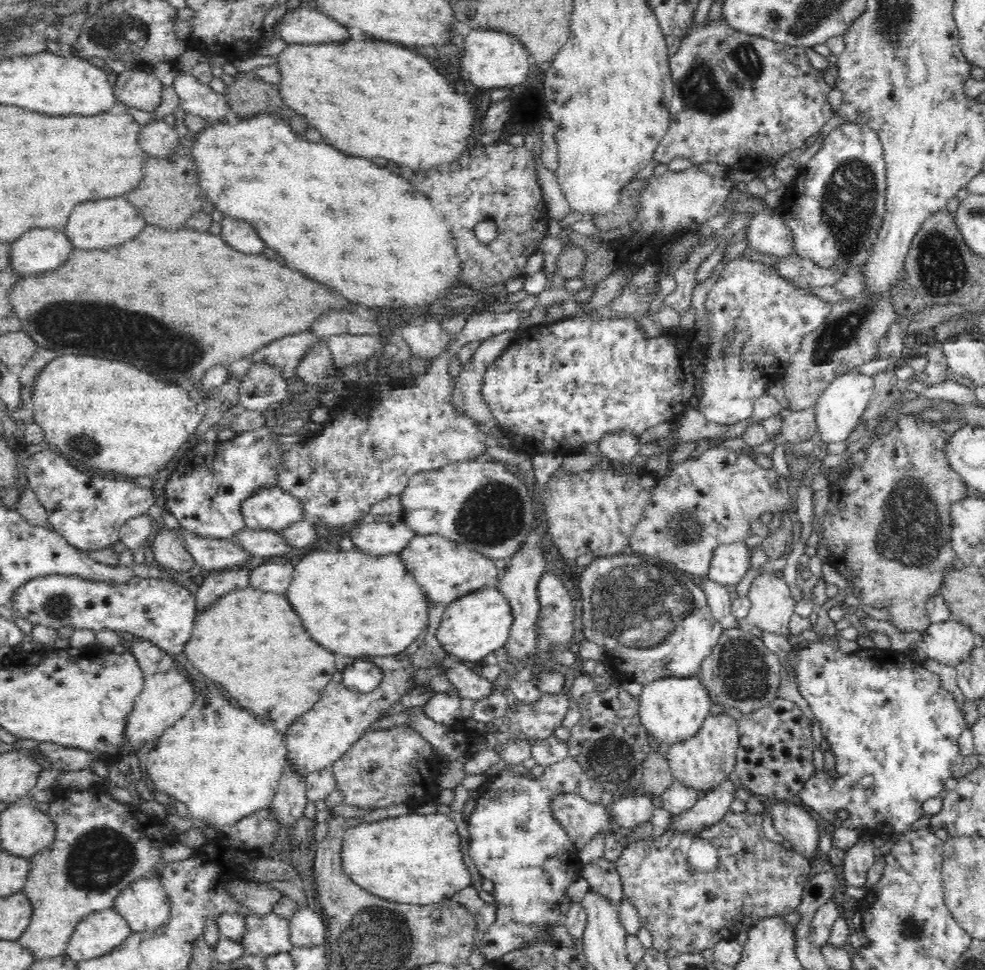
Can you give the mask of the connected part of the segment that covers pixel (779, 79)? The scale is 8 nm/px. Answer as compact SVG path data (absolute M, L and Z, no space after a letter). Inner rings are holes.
M722 17L718 18L718 20L706 20L705 24L698 26L688 36L681 39L679 49L669 58L669 67L671 68L671 77L675 85L674 97L671 103L671 118L673 120L665 140L660 142L660 146L657 148L655 161L658 164L667 164L675 158L683 158L692 161L692 164L695 166L705 162L718 163L726 168L731 168L734 164L742 166L743 169L745 169L745 166L746 168L753 166L752 171L758 174L764 168L778 164L786 154L790 154L794 150L803 150L806 142L808 142L808 138L817 134L825 124L828 124L828 121L836 116L836 111L831 108L830 102L828 102L828 94L830 94L833 87L825 81L823 71L818 71L812 66L812 63L806 56L805 47L794 47L786 43L774 41L774 39L762 37L762 35L740 31L736 27L730 26L730 23Z

